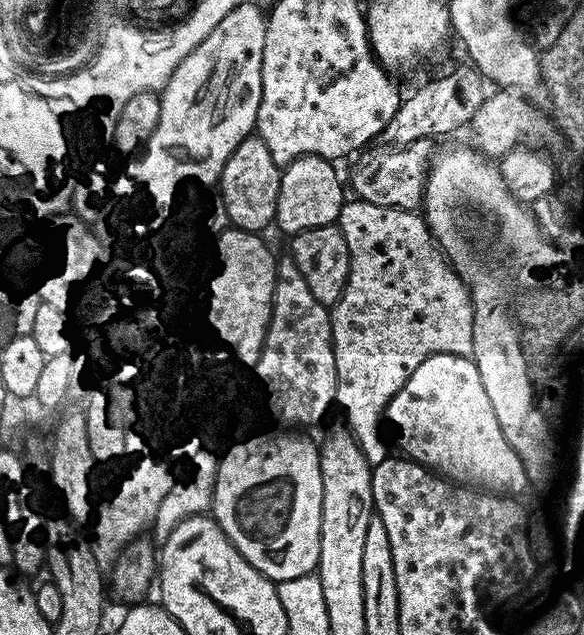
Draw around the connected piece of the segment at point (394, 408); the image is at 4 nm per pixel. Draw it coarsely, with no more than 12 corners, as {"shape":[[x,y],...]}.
{"shape":[[432,355],[388,402],[401,452],[461,485],[530,480],[471,358]]}

